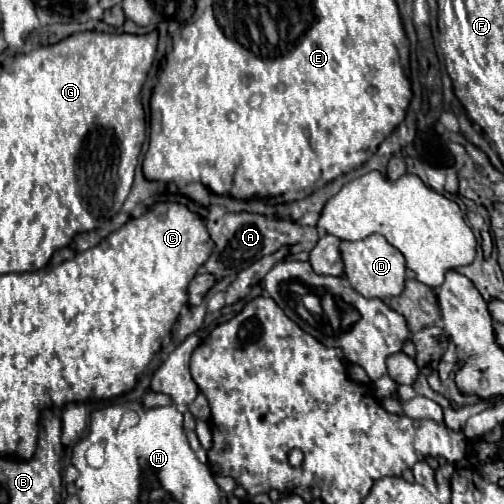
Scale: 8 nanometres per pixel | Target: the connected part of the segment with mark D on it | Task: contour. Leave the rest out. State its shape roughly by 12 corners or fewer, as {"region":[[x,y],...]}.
{"region":[[382,236],[342,242],[348,282],[364,298],[402,294],[406,260]]}

